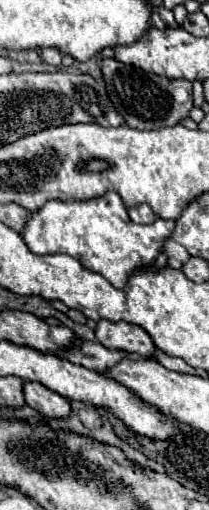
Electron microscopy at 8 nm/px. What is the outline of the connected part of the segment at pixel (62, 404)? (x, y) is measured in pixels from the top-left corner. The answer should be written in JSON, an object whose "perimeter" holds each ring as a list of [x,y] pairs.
{"perimeter":[[[24,383],[24,397],[26,403],[44,417],[68,419],[72,411],[68,399],[62,399],[62,395],[54,395],[54,391],[46,391],[46,387],[38,387],[38,383]]]}

